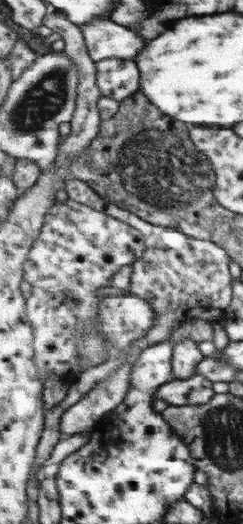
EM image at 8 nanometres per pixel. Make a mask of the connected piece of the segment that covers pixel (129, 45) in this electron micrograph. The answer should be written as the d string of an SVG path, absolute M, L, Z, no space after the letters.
M112 19L91 22L81 28L89 53L96 62L113 58L136 61L142 48L148 46L140 32Z

